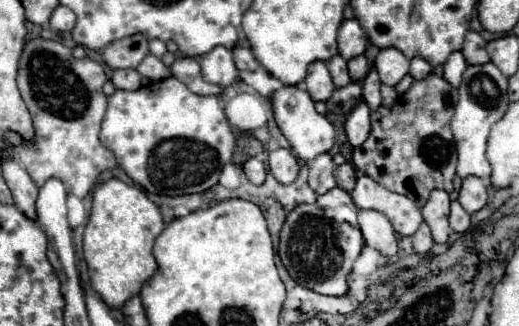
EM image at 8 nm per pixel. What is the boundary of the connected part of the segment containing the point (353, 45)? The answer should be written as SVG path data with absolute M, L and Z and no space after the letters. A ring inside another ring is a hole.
M348 19L338 29L338 53L348 61L356 55L362 55L368 45L368 39L356 19Z

